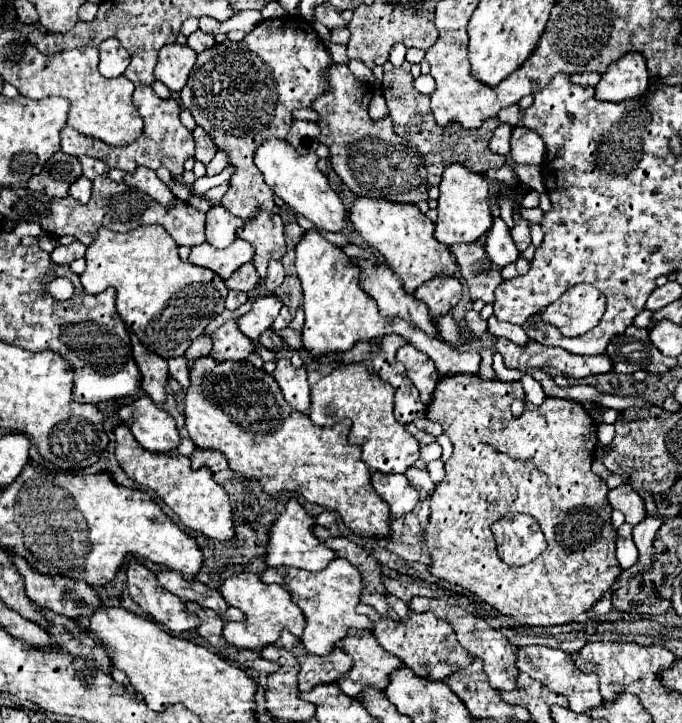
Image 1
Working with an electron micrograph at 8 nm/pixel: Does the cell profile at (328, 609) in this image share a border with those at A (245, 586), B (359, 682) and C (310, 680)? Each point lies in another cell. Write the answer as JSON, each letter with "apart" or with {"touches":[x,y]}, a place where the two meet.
{"A":{"touches":[292,599]},"B":{"touches":[353,630]},"C":{"touches":[320,655]}}

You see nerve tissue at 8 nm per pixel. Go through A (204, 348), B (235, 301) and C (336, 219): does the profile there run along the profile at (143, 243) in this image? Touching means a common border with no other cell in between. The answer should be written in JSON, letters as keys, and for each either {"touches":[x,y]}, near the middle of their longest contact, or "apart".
{"A":{"touches":[191,343]},"B":{"touches":[224,299]},"C":"apart"}

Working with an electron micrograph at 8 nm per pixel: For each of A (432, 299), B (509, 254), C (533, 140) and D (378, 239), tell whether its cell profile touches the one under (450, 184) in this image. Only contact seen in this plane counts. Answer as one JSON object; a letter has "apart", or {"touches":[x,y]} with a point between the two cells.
{"A":"apart","B":{"touches":[490,228]},"C":"apart","D":{"touches":[437,239]}}

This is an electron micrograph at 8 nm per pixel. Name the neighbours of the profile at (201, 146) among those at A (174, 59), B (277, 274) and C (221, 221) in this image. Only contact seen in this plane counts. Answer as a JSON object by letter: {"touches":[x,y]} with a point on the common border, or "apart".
{"A":"apart","B":"apart","C":"apart"}

